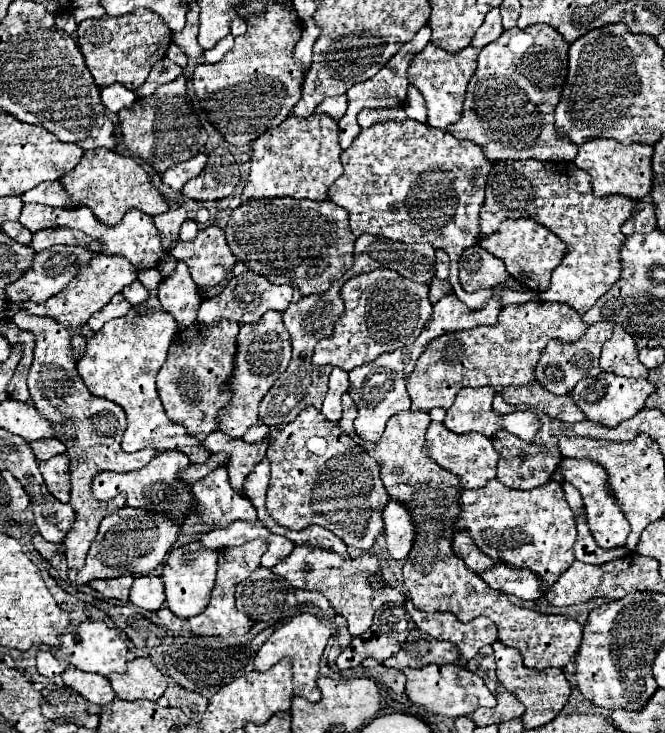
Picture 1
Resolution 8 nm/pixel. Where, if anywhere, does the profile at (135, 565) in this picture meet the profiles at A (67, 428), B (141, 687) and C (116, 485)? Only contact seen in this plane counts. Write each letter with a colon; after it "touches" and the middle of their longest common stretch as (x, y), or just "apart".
A: touches (94, 539)
B: apart
C: touches (155, 512)

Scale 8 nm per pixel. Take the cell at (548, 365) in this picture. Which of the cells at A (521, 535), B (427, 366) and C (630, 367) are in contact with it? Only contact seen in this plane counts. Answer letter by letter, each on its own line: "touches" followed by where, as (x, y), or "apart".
A: apart
B: touches (546, 345)
C: touches (602, 347)

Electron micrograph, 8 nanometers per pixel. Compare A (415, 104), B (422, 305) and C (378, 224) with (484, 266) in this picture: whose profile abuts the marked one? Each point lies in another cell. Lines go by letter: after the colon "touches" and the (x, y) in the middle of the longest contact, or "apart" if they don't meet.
A: apart
B: apart
C: touches (458, 259)

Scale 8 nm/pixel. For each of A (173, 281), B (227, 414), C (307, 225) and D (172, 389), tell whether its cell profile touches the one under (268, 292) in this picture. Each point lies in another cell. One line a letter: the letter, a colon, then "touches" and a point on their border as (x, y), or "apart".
A: touches (198, 310)
B: touches (261, 316)
C: touches (257, 273)
D: touches (218, 322)

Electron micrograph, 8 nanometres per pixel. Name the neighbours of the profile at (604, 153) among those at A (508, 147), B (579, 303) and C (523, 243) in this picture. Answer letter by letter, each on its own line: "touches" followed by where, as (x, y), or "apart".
A: touches (576, 153)
B: touches (592, 187)
C: apart

